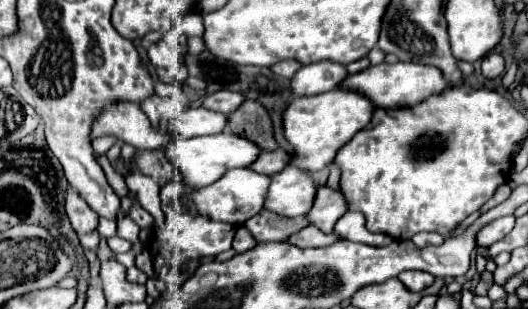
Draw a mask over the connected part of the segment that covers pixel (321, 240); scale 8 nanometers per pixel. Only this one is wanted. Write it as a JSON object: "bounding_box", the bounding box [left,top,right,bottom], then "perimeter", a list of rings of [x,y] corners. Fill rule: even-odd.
{"bounding_box":[287,227,337,249],"perimeter":[[[305,227],[299,233],[293,233],[293,237],[289,237],[287,243],[305,249],[305,247],[325,247],[325,245],[331,245],[333,241],[337,241],[335,233],[325,235],[323,231],[319,231],[315,227]]]}

